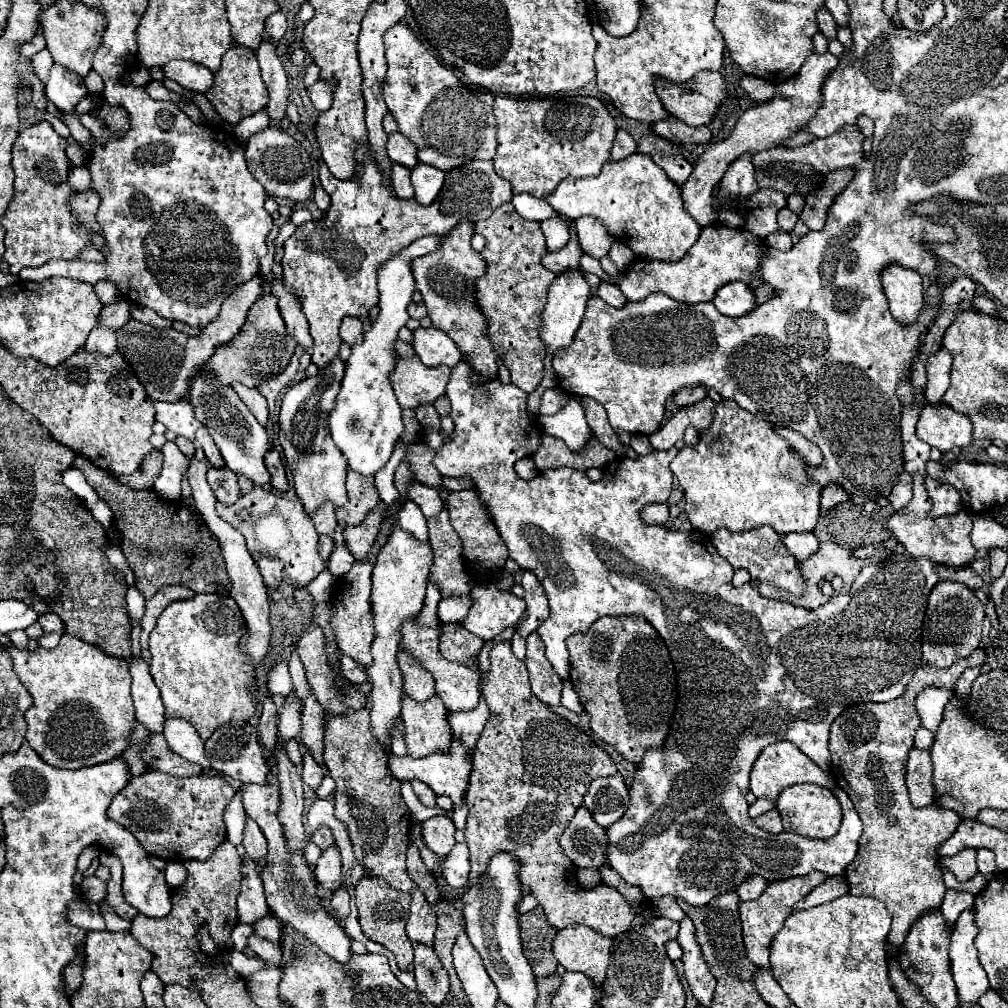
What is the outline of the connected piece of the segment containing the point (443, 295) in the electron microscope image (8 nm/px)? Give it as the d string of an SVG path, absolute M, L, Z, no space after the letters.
M460 221L456 227L442 239L440 247L420 259L414 259L412 271L416 279L416 289L422 293L424 303L428 307L428 317L434 327L448 333L462 355L468 359L472 355L472 367L476 367L482 375L498 373L498 353L486 335L486 317L476 305L476 279L486 273L486 261L478 251L472 249L470 239L474 235L474 223Z

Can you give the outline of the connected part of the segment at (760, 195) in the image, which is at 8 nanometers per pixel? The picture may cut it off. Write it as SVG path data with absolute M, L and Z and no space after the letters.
M762 189L746 199L738 199L734 205L744 219L744 229L752 235L764 239L766 235L778 231L776 213L786 207L786 197L774 189Z

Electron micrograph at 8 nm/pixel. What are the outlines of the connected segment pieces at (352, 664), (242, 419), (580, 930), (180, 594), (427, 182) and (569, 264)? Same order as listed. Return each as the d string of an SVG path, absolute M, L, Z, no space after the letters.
M340 657L340 663L342 663L342 675L354 683L354 685L360 685L360 683L366 683L368 681L368 675L366 675L366 667L356 663L354 659L350 657Z
M196 375L190 383L192 387L192 405L194 413L200 419L200 423L208 429L216 445L220 447L220 453L224 457L224 463L230 471L246 475L254 485L268 487L270 485L270 473L264 465L264 455L270 449L268 447L268 433L266 429L256 421L256 417L236 399L236 393L232 387L220 387L216 379L204 379L204 375Z
M586 925L564 927L552 941L552 951L558 963L566 967L566 971L580 971L588 975L594 983L602 983L606 979L610 947L610 937L604 937Z
M172 585L172 587L162 587L154 597L148 599L146 603L146 613L142 617L142 631L140 631L140 647L148 649L148 635L152 633L156 619L162 615L162 611L178 599L190 599L194 597L194 591L182 585Z
M418 163L412 169L412 185L416 189L416 201L422 205L430 205L442 189L444 175L446 175L444 171L436 169L432 165Z
M570 219L570 241L558 249L558 251L548 251L544 257L542 257L542 265L546 269L550 269L552 273L560 275L560 271L566 271L566 269L574 269L574 267L580 267L580 257L582 257L582 249L580 249L580 243L578 243L578 237L575 229L575 221Z

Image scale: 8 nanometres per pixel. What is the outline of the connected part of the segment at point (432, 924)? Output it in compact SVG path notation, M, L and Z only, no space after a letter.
M420 889L412 891L412 905L410 905L410 917L406 921L406 933L412 943L432 945L436 933L436 913L432 911L430 903L426 901Z

